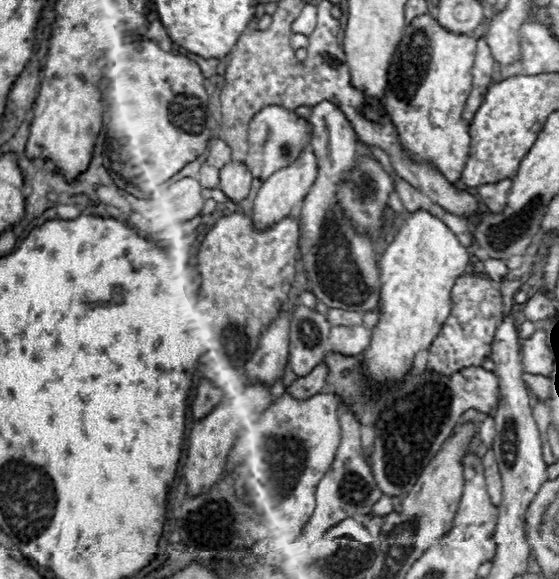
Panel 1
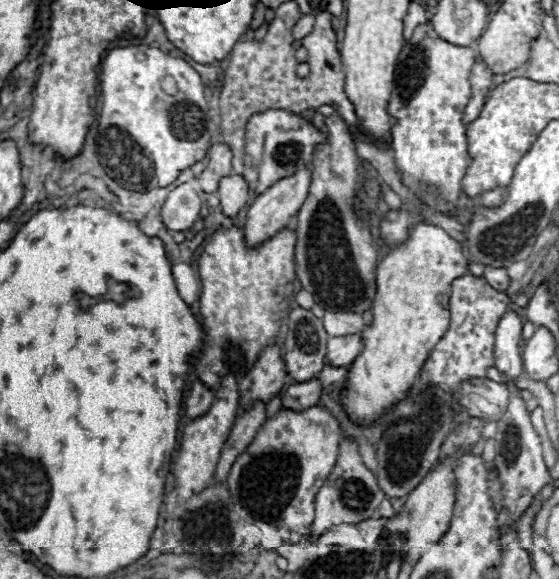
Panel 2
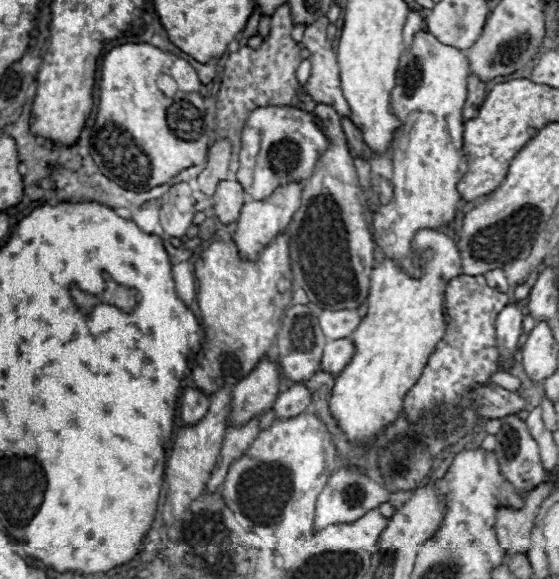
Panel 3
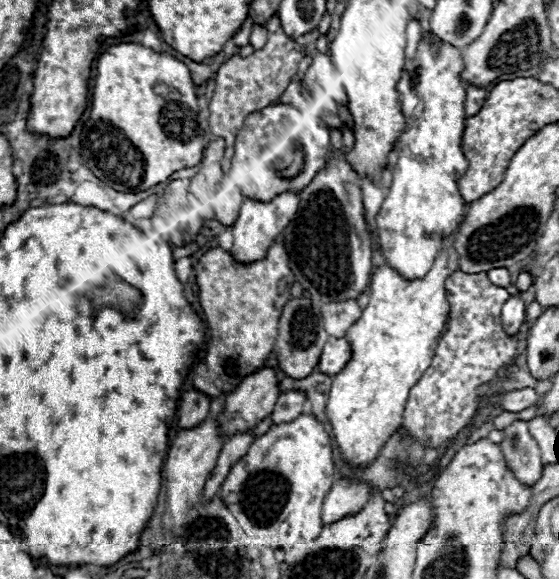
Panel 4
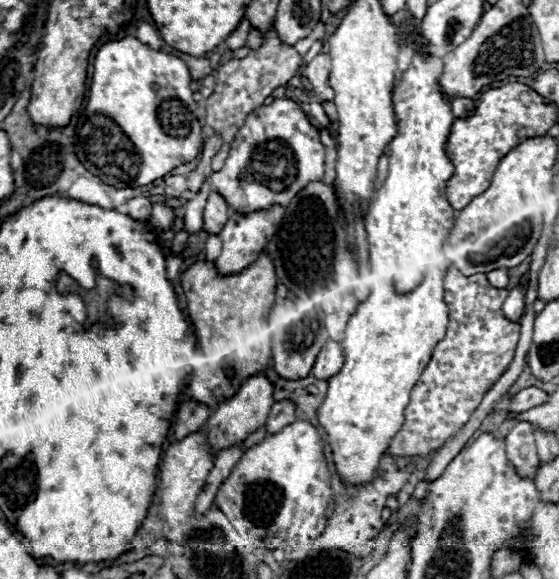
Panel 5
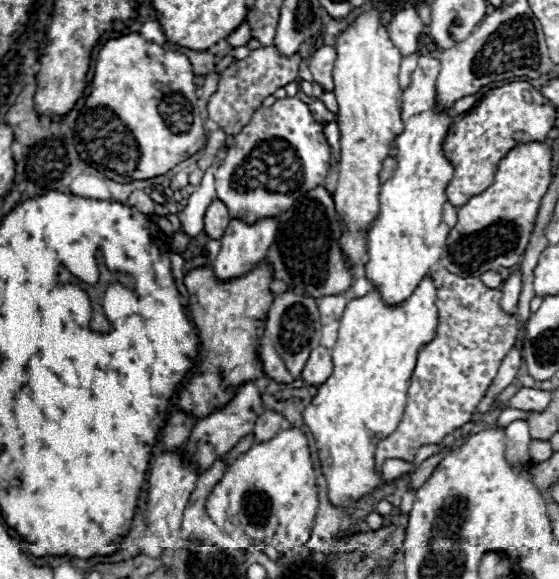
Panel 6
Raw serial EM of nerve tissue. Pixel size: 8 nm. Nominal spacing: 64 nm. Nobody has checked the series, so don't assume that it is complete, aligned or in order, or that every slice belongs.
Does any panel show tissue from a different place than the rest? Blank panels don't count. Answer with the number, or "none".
none

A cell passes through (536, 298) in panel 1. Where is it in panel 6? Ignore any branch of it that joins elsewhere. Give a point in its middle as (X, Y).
(552, 276)

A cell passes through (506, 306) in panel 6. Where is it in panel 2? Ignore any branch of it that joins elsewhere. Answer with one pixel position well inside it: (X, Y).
(509, 334)

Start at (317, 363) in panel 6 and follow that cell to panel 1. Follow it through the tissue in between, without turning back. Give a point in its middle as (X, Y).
(348, 341)

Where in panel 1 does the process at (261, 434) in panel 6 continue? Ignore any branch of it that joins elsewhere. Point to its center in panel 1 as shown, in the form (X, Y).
(305, 388)

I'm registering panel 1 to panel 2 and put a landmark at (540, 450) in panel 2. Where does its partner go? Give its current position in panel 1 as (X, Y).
(538, 445)

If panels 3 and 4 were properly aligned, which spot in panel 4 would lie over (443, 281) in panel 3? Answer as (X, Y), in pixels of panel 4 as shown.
(447, 278)

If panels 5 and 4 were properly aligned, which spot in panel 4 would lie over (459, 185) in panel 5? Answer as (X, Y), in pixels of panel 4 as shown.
(468, 180)

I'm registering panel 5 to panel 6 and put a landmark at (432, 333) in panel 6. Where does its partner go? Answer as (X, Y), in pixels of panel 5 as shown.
(437, 331)

